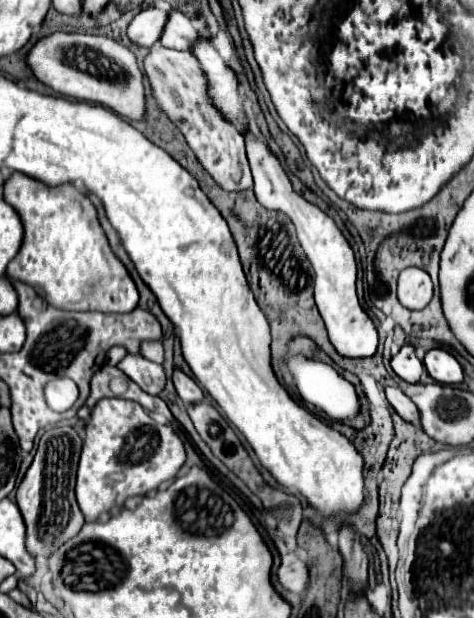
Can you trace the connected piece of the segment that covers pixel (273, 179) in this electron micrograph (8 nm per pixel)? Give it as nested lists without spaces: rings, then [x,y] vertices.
[[[251,133],[245,137],[247,141],[247,159],[251,165],[253,181],[255,181],[255,197],[257,201],[267,207],[285,213],[297,229],[299,245],[303,247],[313,271],[315,271],[315,303],[319,313],[325,321],[329,341],[337,349],[339,355],[345,357],[371,357],[377,351],[377,329],[371,317],[359,305],[355,293],[355,279],[357,279],[357,263],[353,257],[353,249],[349,247],[347,239],[337,229],[335,221],[327,217],[319,207],[305,201],[299,193],[293,191],[287,173],[283,171],[279,159],[259,141],[251,139]]]

